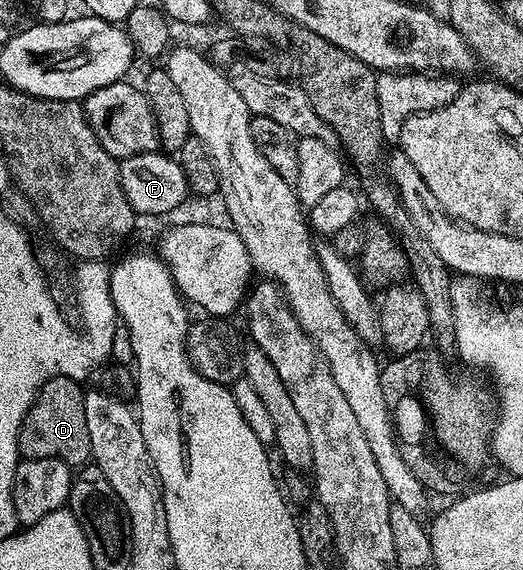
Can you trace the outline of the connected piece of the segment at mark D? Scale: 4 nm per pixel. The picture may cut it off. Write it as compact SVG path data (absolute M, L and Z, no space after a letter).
M52 378L36 395L36 403L30 408L20 429L20 453L24 458L57 458L73 468L79 468L92 458L90 431L86 422L85 387L74 378Z

